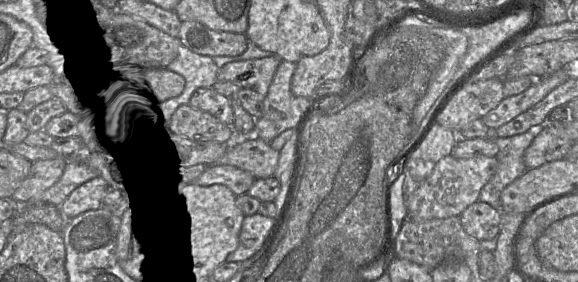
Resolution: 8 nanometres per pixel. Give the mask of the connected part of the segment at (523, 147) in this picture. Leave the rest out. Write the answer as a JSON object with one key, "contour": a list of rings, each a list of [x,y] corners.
{"contour":[[[530,129],[523,134],[507,138],[497,137],[494,140],[499,147],[496,171],[482,188],[478,201],[488,203],[495,209],[501,208],[502,191],[527,170],[524,153],[532,144],[536,134],[535,129]]]}

